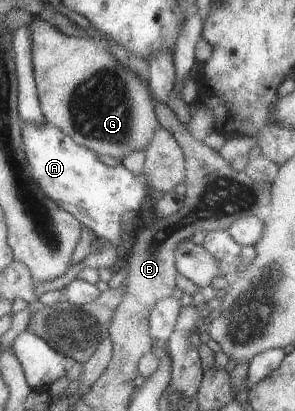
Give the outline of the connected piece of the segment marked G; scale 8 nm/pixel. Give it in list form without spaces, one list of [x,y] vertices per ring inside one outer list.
[[[37,16],[28,30],[32,36],[33,74],[45,122],[60,128],[76,144],[120,160],[150,146],[160,122],[148,94],[148,82],[142,82],[110,56],[107,40],[68,36]]]

